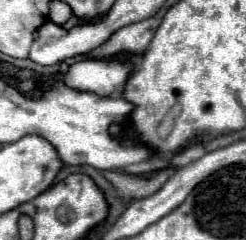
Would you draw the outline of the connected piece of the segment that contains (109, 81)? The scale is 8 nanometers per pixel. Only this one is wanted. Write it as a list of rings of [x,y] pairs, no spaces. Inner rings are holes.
[[[82,59],[70,65],[68,73],[54,75],[54,79],[62,79],[66,85],[80,89],[80,91],[92,91],[100,97],[108,97],[114,91],[122,91],[124,83],[130,75],[128,63],[118,61],[92,61]]]

